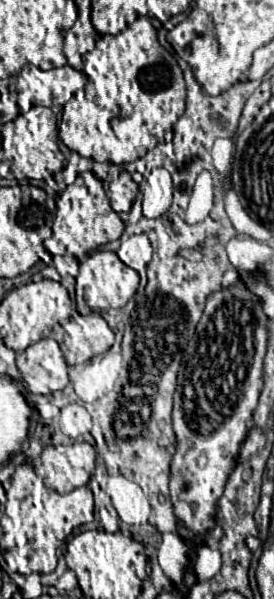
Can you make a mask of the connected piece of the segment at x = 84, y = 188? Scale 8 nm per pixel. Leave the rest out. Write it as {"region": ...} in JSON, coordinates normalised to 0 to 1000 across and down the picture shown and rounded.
{"region":[[[339,287],[288,290],[281,301],[208,327],[208,364],[193,371],[193,397],[208,397],[274,431],[296,434],[318,424],[347,421],[361,411],[434,401],[449,384],[449,367],[405,351],[376,307]]]}

